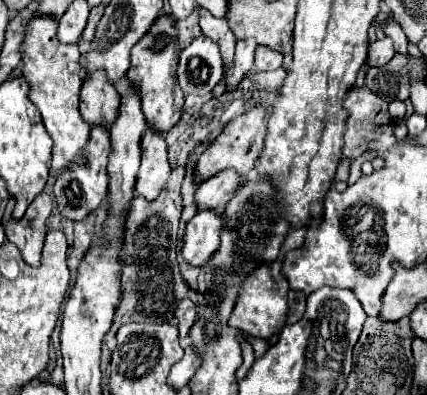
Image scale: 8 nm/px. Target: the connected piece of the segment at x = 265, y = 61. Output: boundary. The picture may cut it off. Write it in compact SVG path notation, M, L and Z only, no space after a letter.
M259 45L257 51L255 51L255 71L273 71L273 69L279 69L283 65L283 55L269 49L269 47L263 47Z

